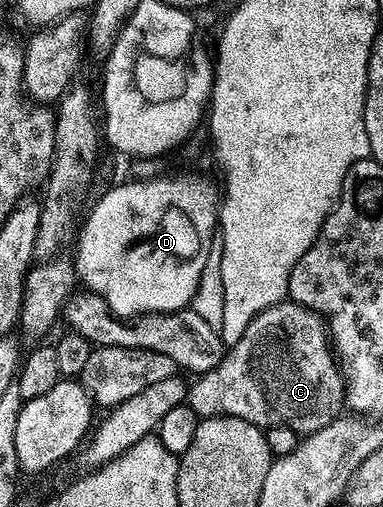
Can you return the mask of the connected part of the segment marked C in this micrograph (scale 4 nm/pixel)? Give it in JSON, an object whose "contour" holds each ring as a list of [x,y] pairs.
{"contour":[[[293,302],[274,304],[259,314],[221,363],[195,380],[198,381],[189,385],[185,398],[195,417],[239,416],[260,429],[284,426],[299,434],[309,434],[339,419],[338,410],[344,406],[344,378],[328,343],[327,327],[320,316]]]}

